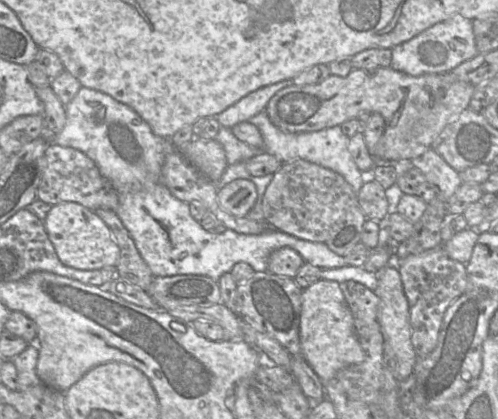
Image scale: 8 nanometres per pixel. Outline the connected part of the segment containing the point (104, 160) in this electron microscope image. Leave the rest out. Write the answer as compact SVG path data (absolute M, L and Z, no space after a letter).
M81 86L75 97L65 105L65 114L66 123L63 129L55 135L46 133L46 141L48 144L54 143L77 149L95 162L101 175L116 191L118 204L115 212L128 230L139 254L154 277L204 275L219 281L223 274L230 272L239 262L249 264L255 272L265 272L268 271L270 254L282 247L294 249L305 262L321 269L341 268L348 265L344 256L334 253L325 243L299 239L274 228L258 235L242 234L228 228L224 233L205 230L200 222L191 216L189 204L174 197L160 182L165 157L177 151L171 139L155 135L150 126L132 108L118 102L110 95Z

